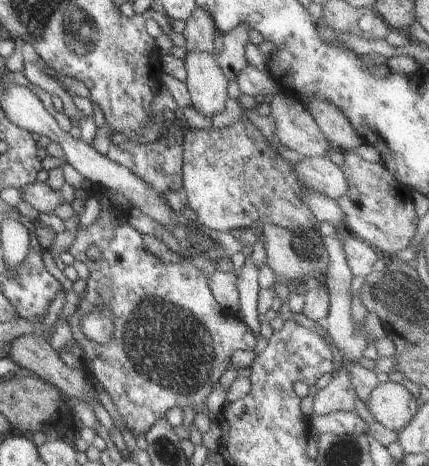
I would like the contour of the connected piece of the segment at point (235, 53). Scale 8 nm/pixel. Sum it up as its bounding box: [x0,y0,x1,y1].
[213,23,250,80]

